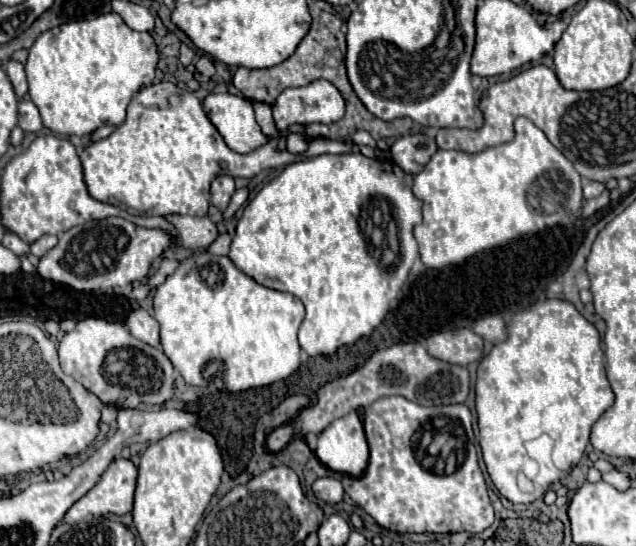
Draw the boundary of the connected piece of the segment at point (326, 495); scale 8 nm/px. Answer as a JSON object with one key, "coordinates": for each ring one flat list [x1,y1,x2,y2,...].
{"coordinates":[[318,478,312,484,312,490,320,500,330,502,330,504,340,502,342,496,344,496,344,488,342,488,340,480,336,480,336,478]]}

